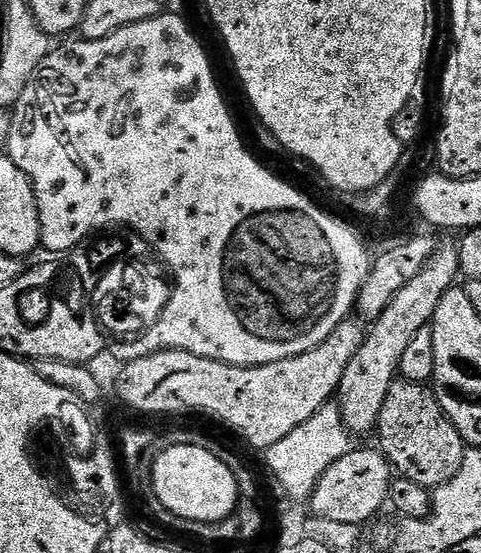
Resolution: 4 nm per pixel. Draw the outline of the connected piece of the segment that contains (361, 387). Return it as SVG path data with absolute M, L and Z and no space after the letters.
M435 249L434 255L420 268L420 273L408 280L396 296L392 296L392 304L384 308L379 318L369 323L364 344L360 352L352 356L348 368L344 368L344 380L340 380L336 395L336 405L342 411L342 419L347 430L355 435L366 434L375 429L380 420L380 408L384 408L384 399L388 397L388 388L399 377L400 360L408 344L420 332L420 328L429 326L436 316L436 308L440 308L440 300L444 292L448 292L459 281L458 251Z

